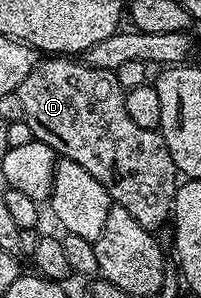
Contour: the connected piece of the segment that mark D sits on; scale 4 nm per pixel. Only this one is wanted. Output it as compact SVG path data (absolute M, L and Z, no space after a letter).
M46 57L35 62L32 73L24 77L17 93L24 104L24 119L32 129L36 139L51 147L55 156L76 161L110 194L113 206L128 209L128 214L135 221L144 225L152 233L158 233L162 226L167 226L174 209L174 195L180 186L180 176L168 153L161 130L140 129L128 117L124 109L126 92L112 71L86 66L85 62L75 61L70 57Z

